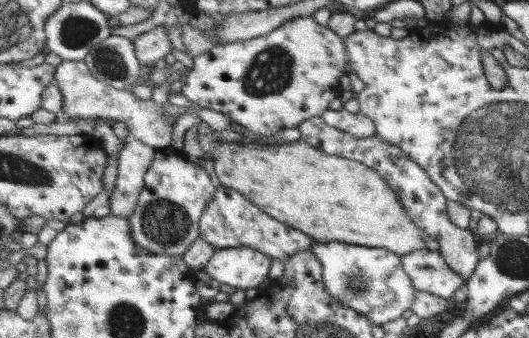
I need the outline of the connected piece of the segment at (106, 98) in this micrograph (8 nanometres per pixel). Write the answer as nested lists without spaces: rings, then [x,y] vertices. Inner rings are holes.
[[[64,60],[58,67],[56,83],[66,96],[66,110],[62,112],[60,120],[112,118],[118,123],[125,122],[130,127],[133,139],[142,140],[144,144],[162,151],[171,149],[177,142],[175,136],[177,122],[189,109],[193,109],[172,103],[160,105],[154,99],[142,100],[130,90],[115,88],[105,81],[98,80],[90,70],[89,64],[83,60]]]

